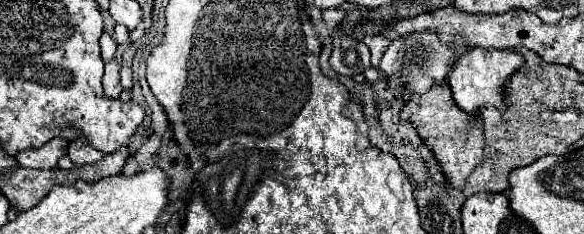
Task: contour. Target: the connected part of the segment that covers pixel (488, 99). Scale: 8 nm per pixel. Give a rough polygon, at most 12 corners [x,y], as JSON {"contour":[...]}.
{"contour":[[470,47],[448,83],[468,113],[506,111],[502,85],[522,67],[510,49]]}

